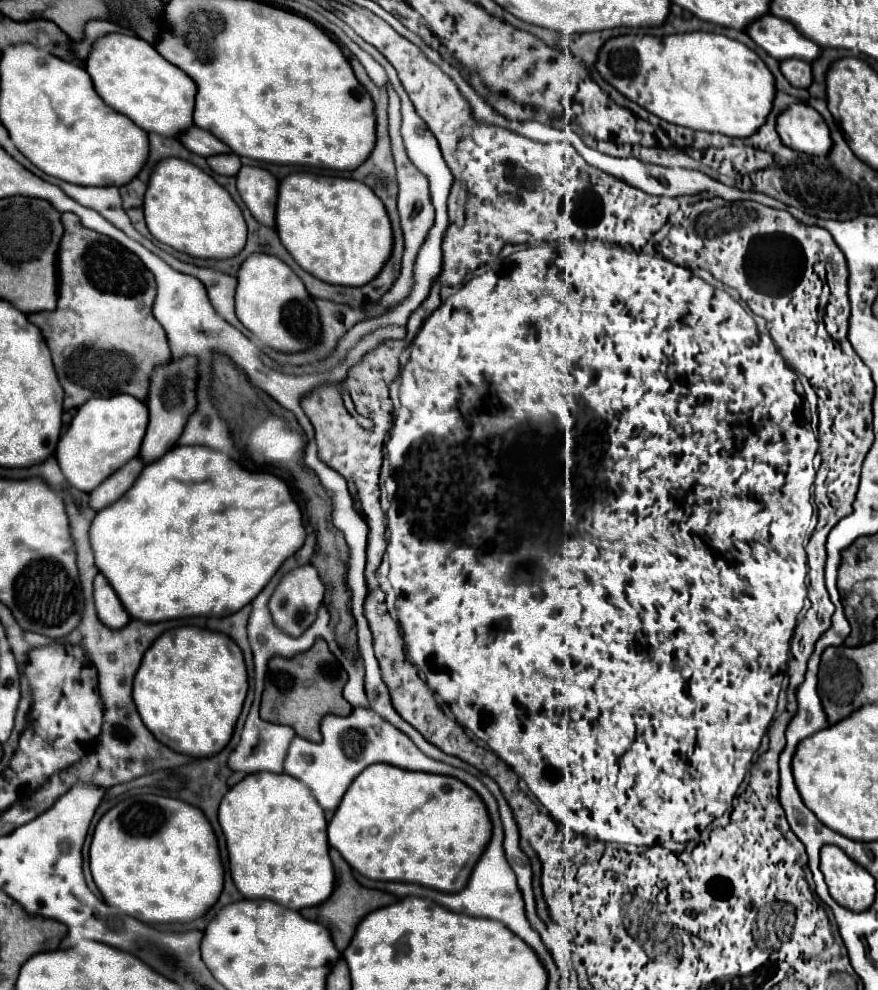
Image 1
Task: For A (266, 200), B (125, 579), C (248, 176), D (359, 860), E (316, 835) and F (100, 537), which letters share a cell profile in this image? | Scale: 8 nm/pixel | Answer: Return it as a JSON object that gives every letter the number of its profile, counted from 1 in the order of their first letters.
{"A":1,"B":2,"C":1,"D":3,"E":4,"F":2}

